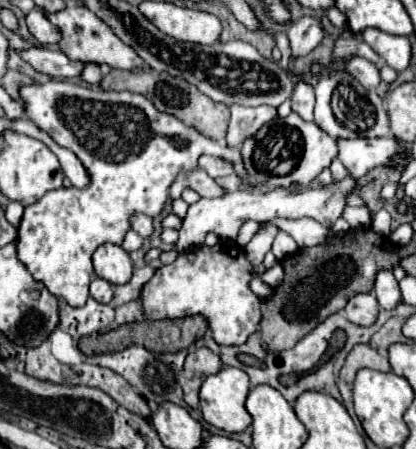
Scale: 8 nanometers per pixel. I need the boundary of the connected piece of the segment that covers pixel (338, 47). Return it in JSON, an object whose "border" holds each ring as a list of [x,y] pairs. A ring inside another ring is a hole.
{"border":[[[339,36],[333,44],[333,62],[347,62],[355,56],[377,60],[377,54],[363,40],[357,40],[353,36],[349,36],[349,38]]]}

